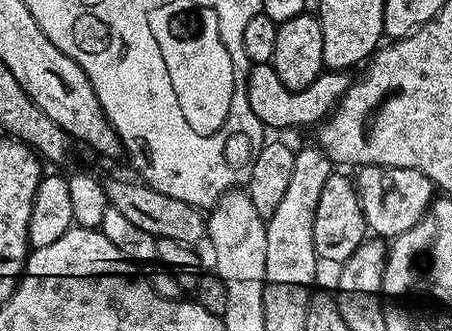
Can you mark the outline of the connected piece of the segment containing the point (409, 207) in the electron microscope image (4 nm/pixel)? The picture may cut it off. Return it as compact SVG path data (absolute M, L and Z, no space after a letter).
M362 167L355 172L354 182L369 232L385 241L391 241L406 233L406 229L418 225L434 198L432 179L418 169Z

